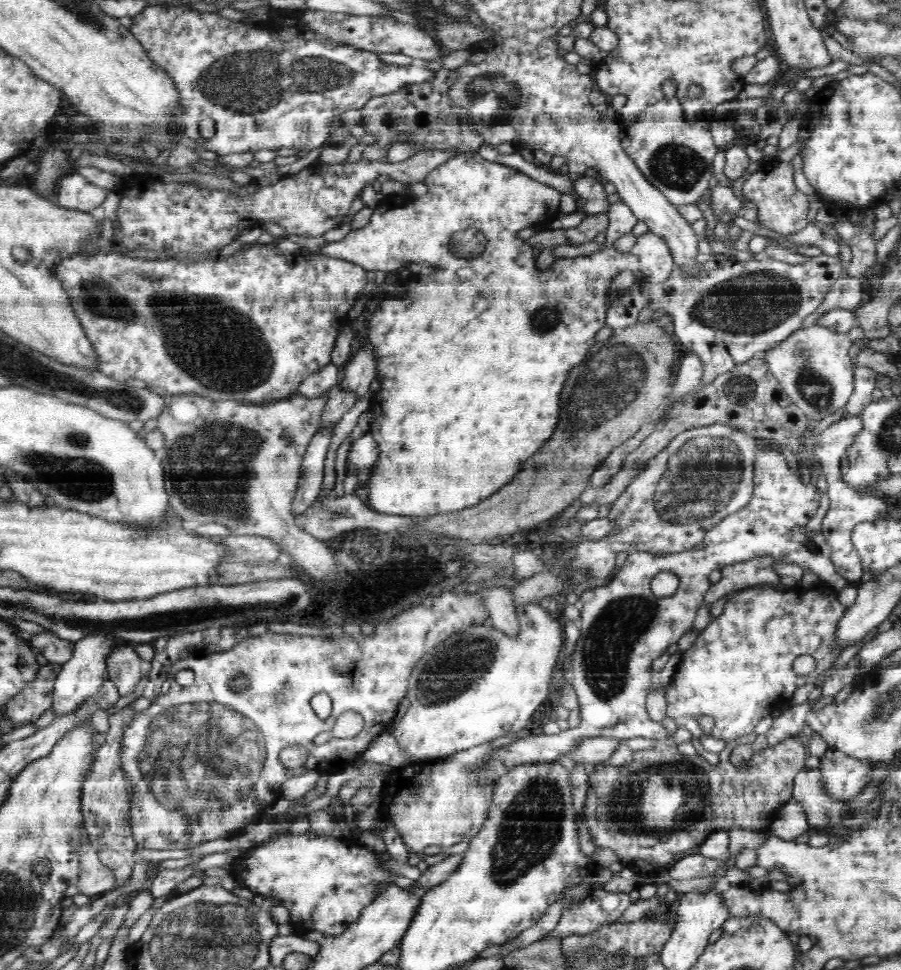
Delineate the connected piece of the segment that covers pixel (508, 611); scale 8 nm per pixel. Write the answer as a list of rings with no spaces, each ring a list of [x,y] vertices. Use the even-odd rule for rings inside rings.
[[[484,588],[490,624],[508,636],[520,634],[520,621],[516,617],[514,597],[505,588]]]

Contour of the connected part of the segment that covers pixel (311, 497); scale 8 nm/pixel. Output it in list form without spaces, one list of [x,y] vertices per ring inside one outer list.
[[[334,426],[319,428],[308,445],[300,472],[299,487],[296,490],[292,511],[301,515],[319,496],[324,478],[324,460],[328,454]]]

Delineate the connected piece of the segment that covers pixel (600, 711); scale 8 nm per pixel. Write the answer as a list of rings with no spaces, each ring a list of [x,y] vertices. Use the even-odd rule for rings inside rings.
[[[760,441],[755,460],[753,461],[753,491],[752,498],[744,508],[725,516],[718,524],[715,524],[709,531],[706,531],[703,538],[704,548],[701,551],[682,551],[666,555],[652,555],[649,552],[630,553],[625,563],[620,567],[613,579],[600,587],[586,589],[578,600],[580,617],[578,619],[580,636],[576,641],[575,649],[571,654],[567,670],[571,680],[570,683],[576,691],[579,710],[580,724],[577,727],[569,728],[555,734],[546,734],[537,728],[532,728],[522,735],[522,739],[514,741],[513,744],[499,749],[495,759],[483,768],[484,777],[491,774],[495,785],[500,777],[508,774],[514,765],[536,764],[537,762],[560,761],[562,756],[570,753],[576,746],[589,737],[601,737],[624,741],[634,738],[654,739],[665,742],[670,736],[668,731],[662,727],[661,722],[650,720],[645,702],[647,696],[652,692],[650,684],[652,682],[652,661],[659,656],[664,656],[672,644],[676,644],[681,636],[691,630],[694,626],[694,617],[698,608],[702,606],[706,592],[710,587],[708,576],[712,572],[721,570],[723,566],[742,562],[755,556],[770,555],[774,560],[784,563],[796,563],[804,569],[814,572],[820,578],[821,584],[836,588],[840,592],[850,584],[842,578],[836,567],[832,564],[831,556],[809,551],[806,546],[805,536],[806,524],[808,520],[816,514],[816,509],[820,506],[820,490],[816,487],[816,480],[812,480],[812,475],[817,472],[810,471],[810,476],[804,476],[804,472],[796,472],[792,464],[788,464],[788,456],[776,442]],[[662,571],[672,571],[678,579],[680,586],[674,594],[664,596],[664,598],[653,596],[651,582],[654,576]]]

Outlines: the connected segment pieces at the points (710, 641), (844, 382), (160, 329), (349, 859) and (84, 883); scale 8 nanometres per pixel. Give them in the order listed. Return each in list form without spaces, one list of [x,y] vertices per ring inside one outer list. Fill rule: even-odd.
[[[757,584],[754,587],[748,587],[747,589],[735,592],[724,605],[722,614],[713,618],[710,624],[708,624],[704,630],[699,632],[695,643],[689,649],[682,652],[681,659],[677,665],[671,683],[665,687],[666,700],[668,701],[668,718],[672,718],[677,726],[686,728],[686,730],[694,734],[694,737],[700,737],[702,735],[702,728],[698,725],[698,718],[700,718],[700,716],[710,716],[710,718],[714,720],[714,726],[711,728],[710,736],[731,744],[742,736],[754,733],[754,727],[760,722],[760,720],[764,720],[766,716],[772,716],[772,706],[774,706],[774,704],[776,704],[776,706],[778,706],[778,704],[782,706],[782,702],[786,702],[786,700],[792,698],[792,694],[794,694],[794,690],[796,690],[798,686],[804,686],[804,684],[810,682],[814,683],[816,678],[822,674],[822,671],[828,670],[832,667],[833,662],[843,651],[842,642],[838,640],[838,630],[839,620],[846,614],[847,608],[838,602],[838,597],[836,596],[837,594],[834,594],[832,598],[827,598],[828,602],[830,602],[830,608],[818,608],[818,599],[820,598],[819,589],[817,591],[794,596],[794,602],[788,602],[788,599],[793,597],[789,591],[785,590],[779,592],[775,585]],[[802,654],[810,654],[810,656],[813,656],[816,660],[816,667],[808,674],[794,674],[794,670],[792,670],[792,662],[794,662],[798,656],[802,656]]]
[[[812,324],[760,356],[766,359],[770,372],[780,381],[793,404],[815,422],[843,410],[850,401],[854,392],[854,368],[848,351],[856,339],[864,338],[864,332],[859,327],[852,328],[847,334],[840,334]]]
[[[252,244],[234,253],[226,260],[189,262],[168,258],[138,258],[122,255],[120,252],[100,252],[97,256],[85,258],[74,256],[66,258],[54,271],[54,279],[63,285],[70,298],[70,305],[79,317],[88,339],[95,345],[99,355],[99,371],[114,380],[125,381],[127,378],[143,380],[149,391],[164,398],[180,395],[197,395],[214,401],[238,400],[238,402],[269,402],[280,398],[288,399],[297,394],[300,383],[312,374],[331,363],[334,343],[342,326],[348,320],[348,311],[359,299],[359,295],[368,283],[366,270],[353,262],[322,257],[318,253],[304,255],[301,252],[282,254],[273,244]]]
[[[312,832],[268,838],[243,852],[232,871],[238,872],[238,878],[246,876],[250,891],[279,898],[290,913],[290,922],[298,922],[324,936],[340,936],[346,932],[376,898],[380,884],[391,876],[390,869],[372,852],[346,846],[340,838]]]
[[[89,841],[80,845],[77,855],[80,861],[77,887],[81,894],[98,896],[118,887],[113,872],[100,862],[96,849]]]

